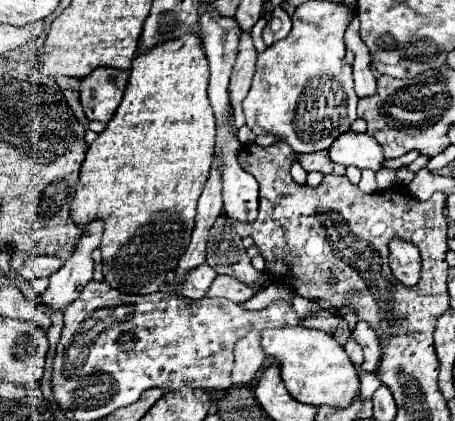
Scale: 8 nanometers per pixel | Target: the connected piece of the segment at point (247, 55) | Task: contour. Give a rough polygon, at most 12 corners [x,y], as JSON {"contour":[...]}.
{"contour":[[241,32],[229,84],[235,130],[245,124],[241,102],[255,72],[251,32]]}

